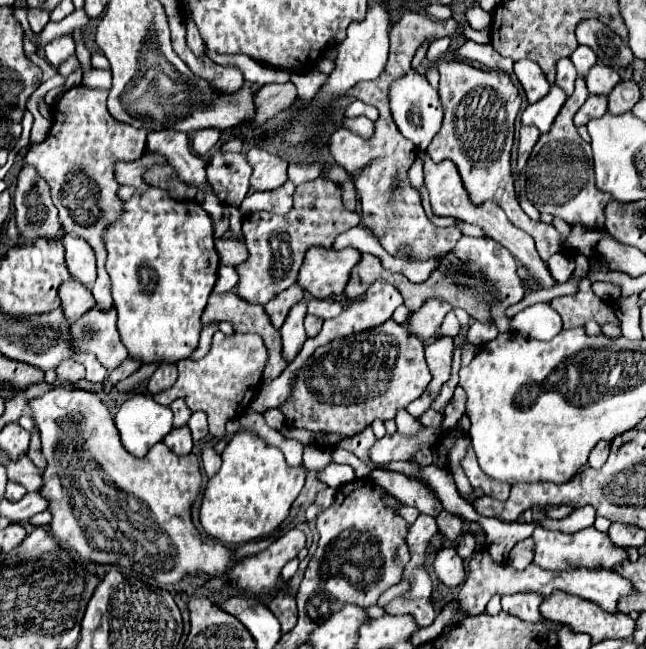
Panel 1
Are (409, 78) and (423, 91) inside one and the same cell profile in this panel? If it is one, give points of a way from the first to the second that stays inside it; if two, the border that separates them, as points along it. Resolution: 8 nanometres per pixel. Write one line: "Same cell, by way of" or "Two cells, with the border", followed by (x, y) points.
Same cell, by way of (415, 83)

